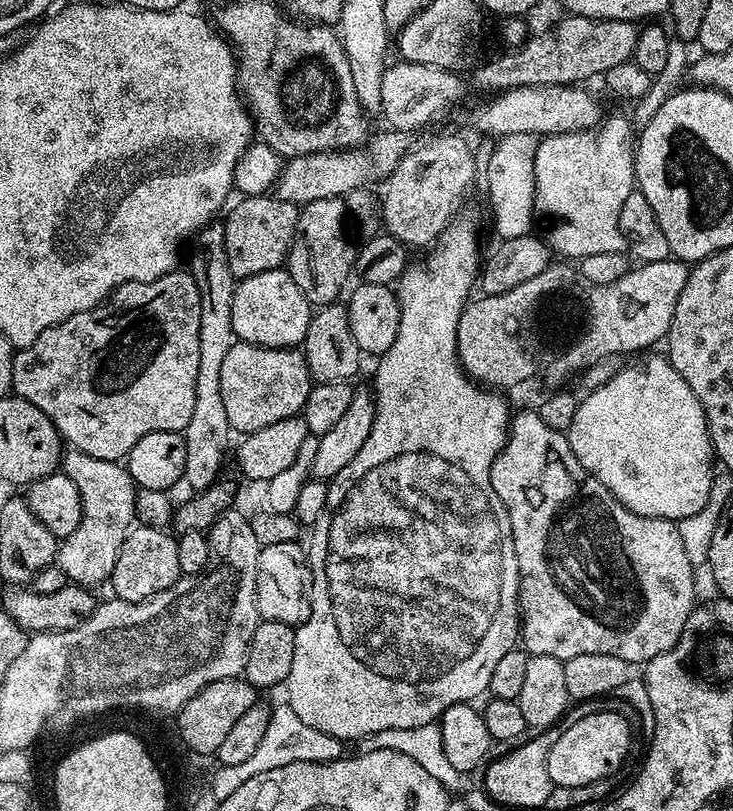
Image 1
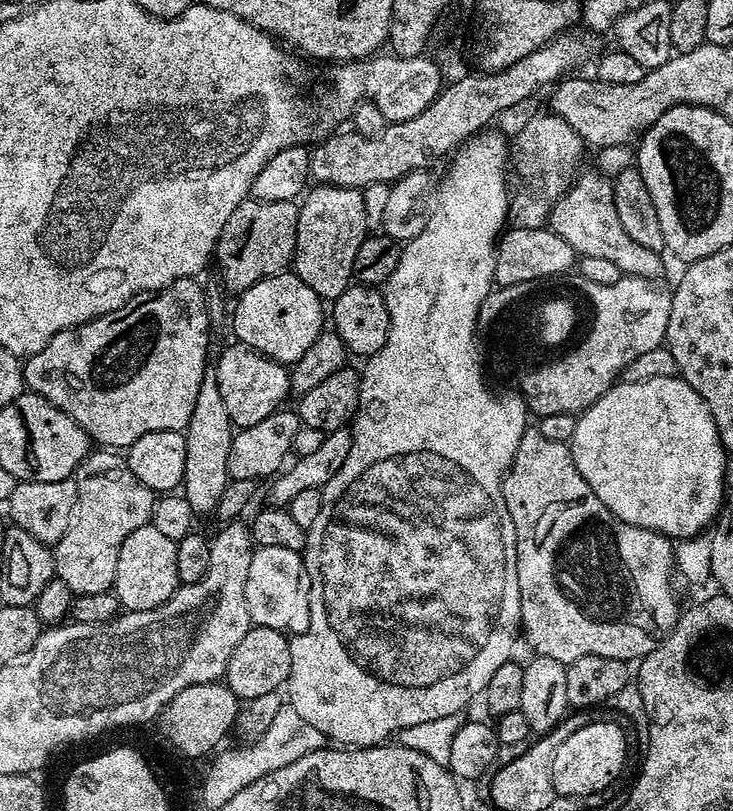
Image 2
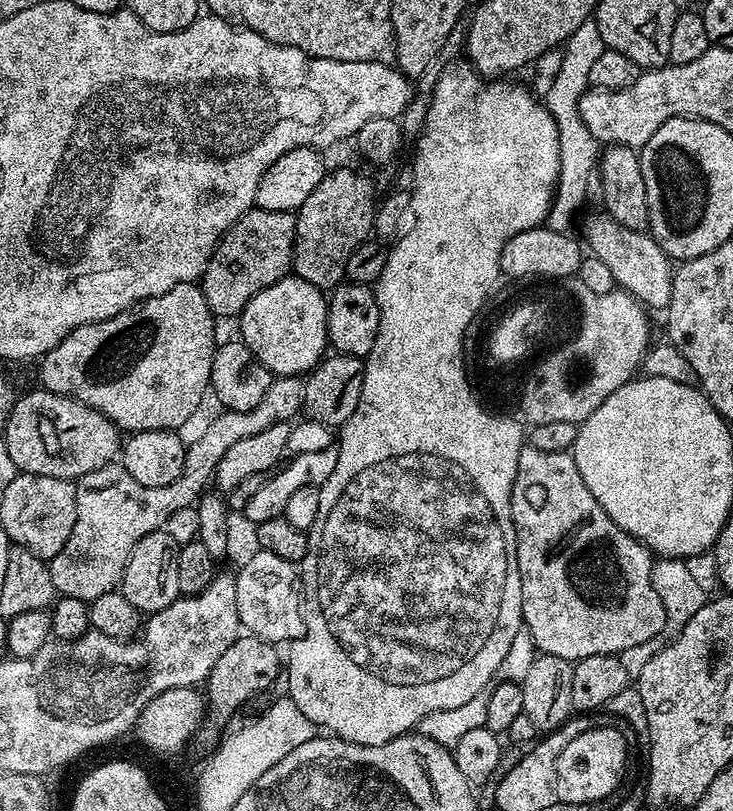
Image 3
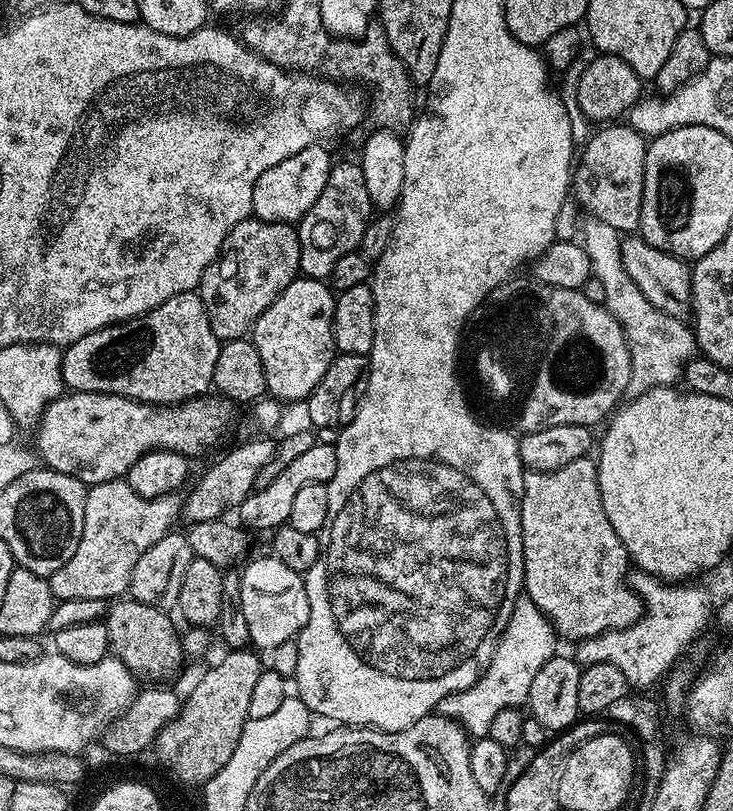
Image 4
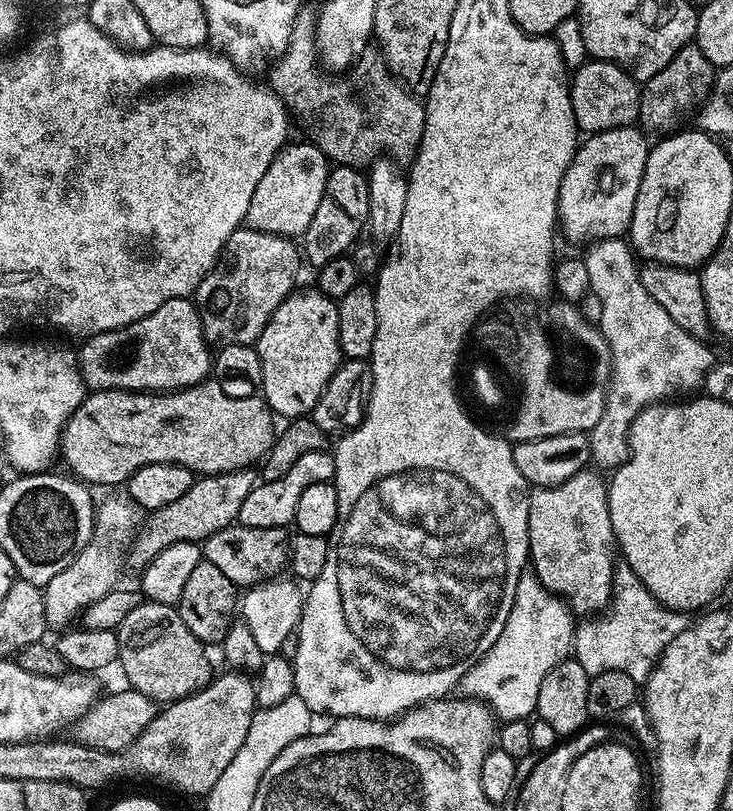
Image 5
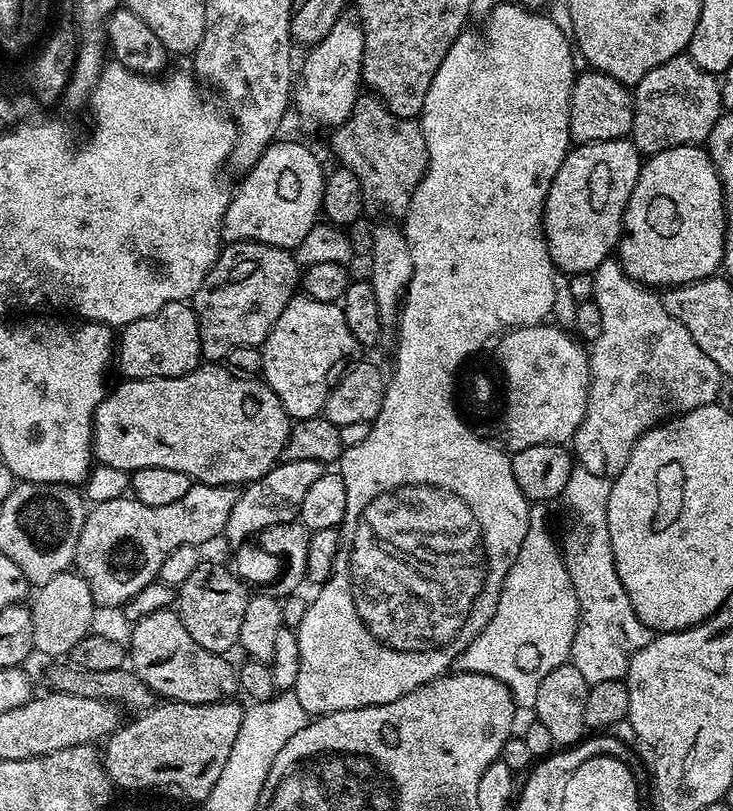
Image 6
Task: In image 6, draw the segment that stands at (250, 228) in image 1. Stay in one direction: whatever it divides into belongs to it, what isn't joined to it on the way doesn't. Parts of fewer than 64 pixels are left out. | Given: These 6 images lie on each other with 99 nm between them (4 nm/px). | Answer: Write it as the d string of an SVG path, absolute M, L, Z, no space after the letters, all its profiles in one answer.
M256 240L225 243L215 266L190 301L200 319L201 357L208 362L224 362L230 350L263 345L301 280L301 265L287 248L259 244Z

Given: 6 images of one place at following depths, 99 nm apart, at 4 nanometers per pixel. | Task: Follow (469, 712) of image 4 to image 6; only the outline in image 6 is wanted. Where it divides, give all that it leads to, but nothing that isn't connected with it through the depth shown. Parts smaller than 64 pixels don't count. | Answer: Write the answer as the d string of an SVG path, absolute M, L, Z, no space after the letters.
M536 502L528 509L528 529L522 541L514 564L506 574L497 609L489 624L468 643L466 651L456 657L454 664L461 672L486 674L490 678L498 678L510 690L517 709L535 709L538 698L538 686L542 686L542 678L550 674L558 666L569 663L572 655L574 634L580 625L580 607L578 594L574 594L574 582L570 582L568 568L564 565L561 545L552 537L548 529L548 512L543 503Z

